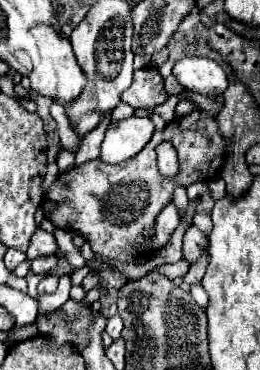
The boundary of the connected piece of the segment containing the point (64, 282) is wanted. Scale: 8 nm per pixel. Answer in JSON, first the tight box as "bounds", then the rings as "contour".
{"bounds":[35,275,71,315],"contour":[[[63,275],[63,277],[59,277],[59,287],[57,287],[55,293],[37,295],[35,301],[37,301],[37,307],[39,307],[39,315],[59,311],[59,307],[63,307],[63,303],[69,299],[69,289],[71,289],[71,279],[69,279],[69,275]]]}

